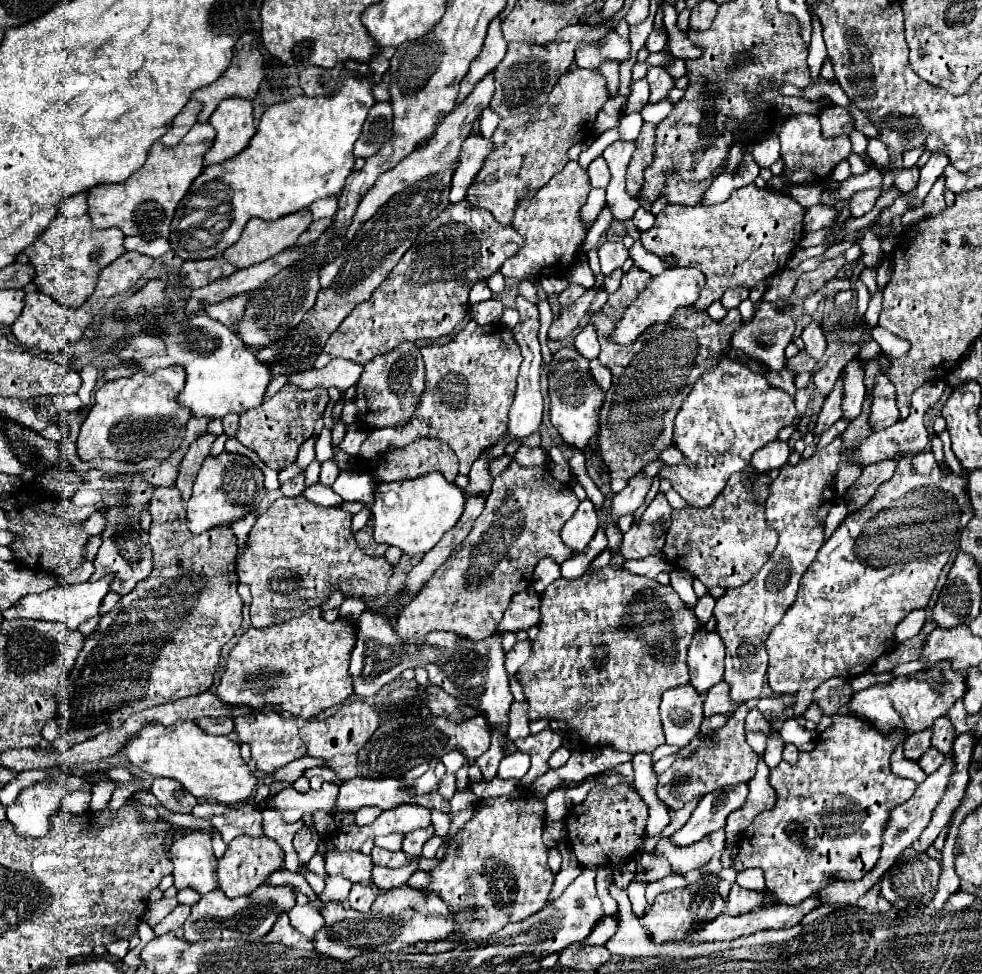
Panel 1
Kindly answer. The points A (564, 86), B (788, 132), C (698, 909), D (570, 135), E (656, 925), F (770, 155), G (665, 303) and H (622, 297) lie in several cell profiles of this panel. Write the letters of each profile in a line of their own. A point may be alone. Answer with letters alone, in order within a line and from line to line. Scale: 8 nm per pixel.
A D
B
C E
F
G
H

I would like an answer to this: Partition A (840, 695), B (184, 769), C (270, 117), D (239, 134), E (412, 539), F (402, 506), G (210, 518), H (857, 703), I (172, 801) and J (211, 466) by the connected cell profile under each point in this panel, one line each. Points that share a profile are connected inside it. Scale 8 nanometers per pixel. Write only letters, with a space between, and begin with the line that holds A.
A
B
C
D
E F
G J
H
I

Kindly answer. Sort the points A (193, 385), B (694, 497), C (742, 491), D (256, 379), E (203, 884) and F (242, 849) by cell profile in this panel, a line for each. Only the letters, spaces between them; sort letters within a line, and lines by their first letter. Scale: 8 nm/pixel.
A D
B
C
E
F

